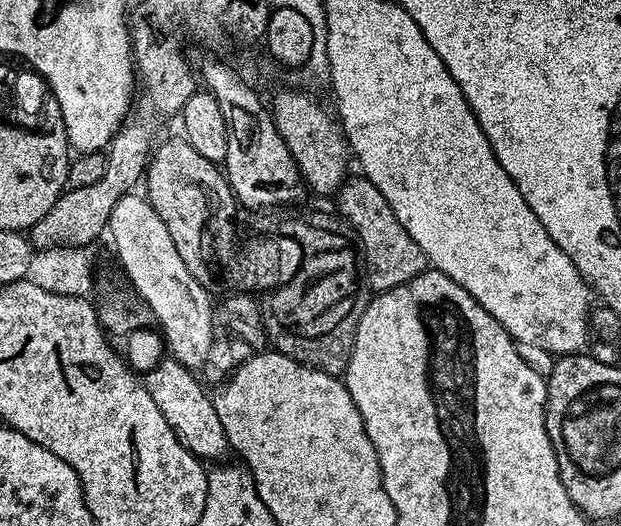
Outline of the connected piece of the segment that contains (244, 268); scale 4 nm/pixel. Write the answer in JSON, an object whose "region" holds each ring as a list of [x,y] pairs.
{"region":[[[183,139],[159,143],[149,157],[145,184],[148,202],[154,212],[162,216],[162,224],[166,224],[170,231],[170,240],[174,240],[174,248],[178,248],[182,264],[190,268],[190,276],[202,283],[205,290],[215,291],[216,274],[228,292],[267,291],[277,285],[278,258],[268,251],[266,243],[250,243],[248,258],[242,251],[236,250],[238,203],[229,188],[227,175],[217,163],[198,155]]]}

